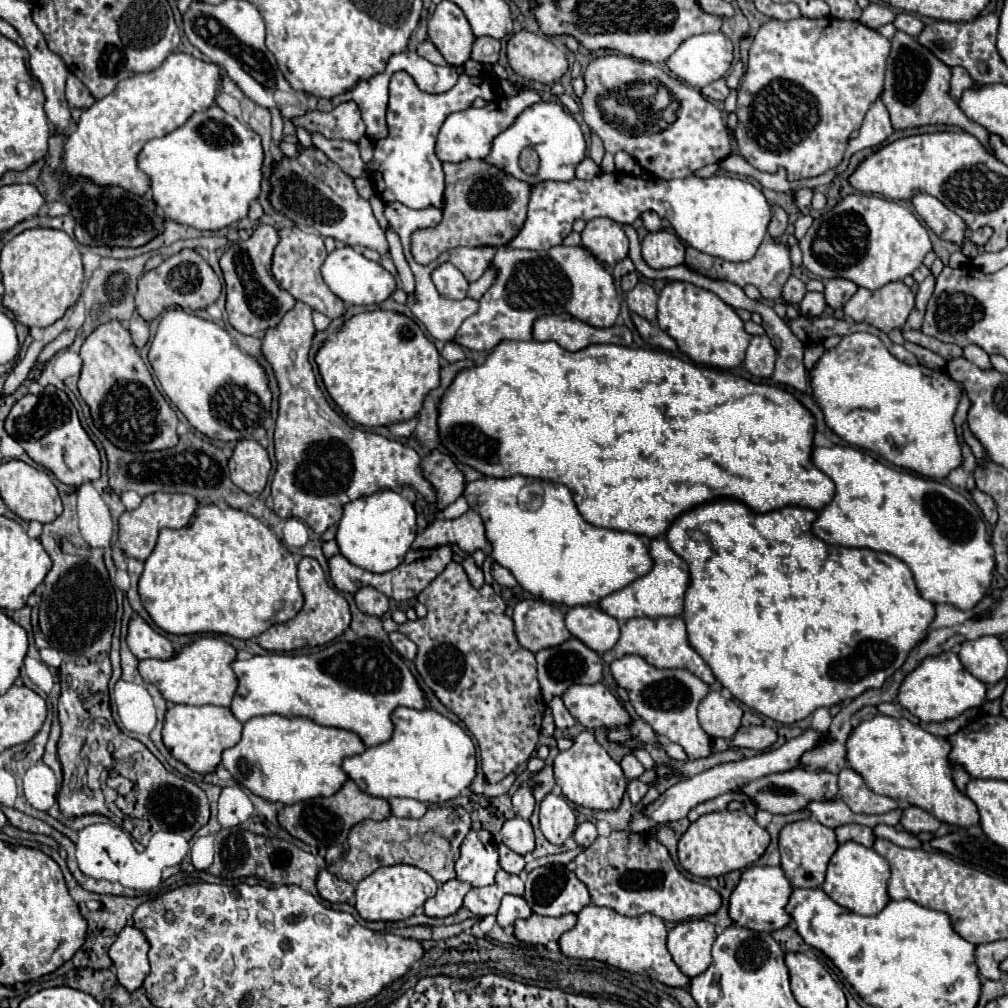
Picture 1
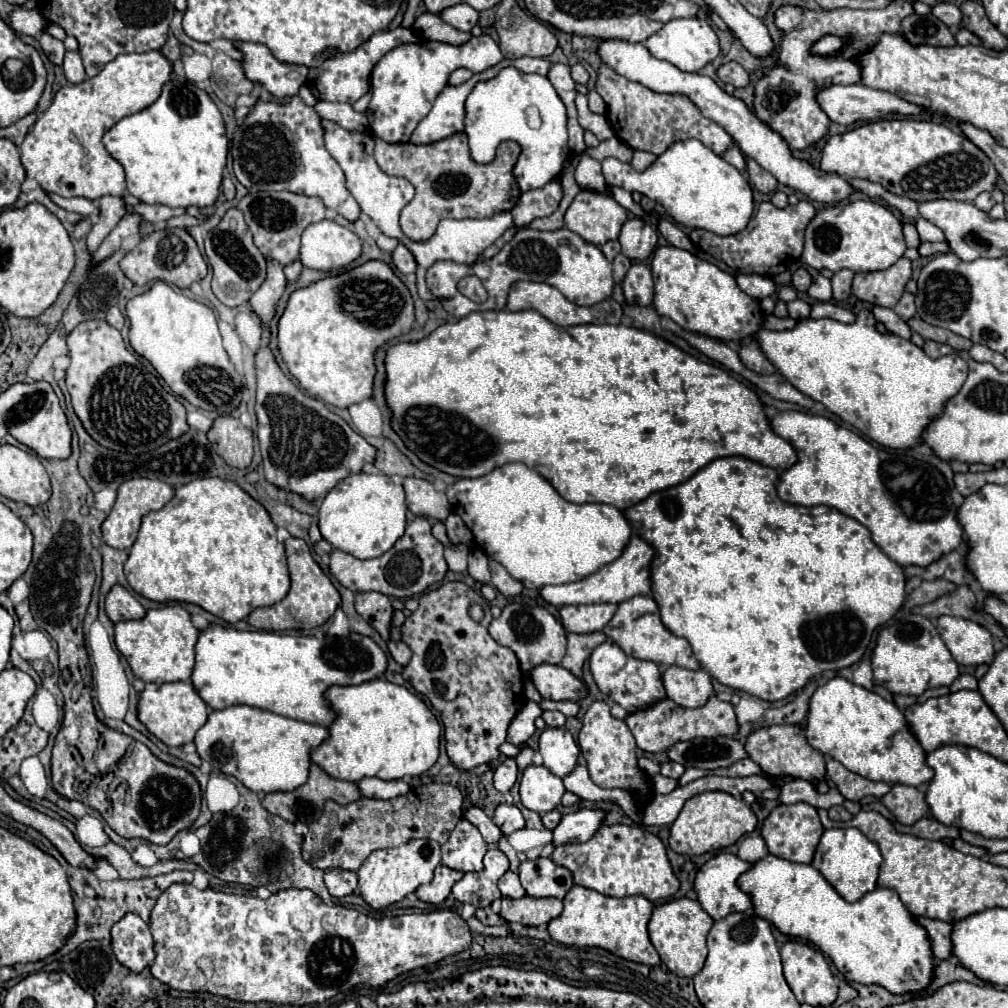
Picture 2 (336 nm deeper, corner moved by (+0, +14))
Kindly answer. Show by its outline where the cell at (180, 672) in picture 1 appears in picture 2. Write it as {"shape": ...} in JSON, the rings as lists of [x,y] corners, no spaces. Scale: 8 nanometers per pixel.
{"shape":[[[164,605],[158,609],[148,609],[142,619],[128,619],[114,623],[114,643],[116,649],[128,661],[132,673],[150,683],[170,683],[188,681],[194,665],[194,645],[198,629],[192,625],[190,615],[180,605]]]}

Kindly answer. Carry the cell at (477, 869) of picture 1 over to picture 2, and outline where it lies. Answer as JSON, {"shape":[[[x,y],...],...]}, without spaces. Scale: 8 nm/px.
{"shape":[[[460,821],[450,839],[442,845],[442,863],[456,871],[480,871],[484,853],[488,851],[486,841],[482,839],[480,831],[470,821]]]}

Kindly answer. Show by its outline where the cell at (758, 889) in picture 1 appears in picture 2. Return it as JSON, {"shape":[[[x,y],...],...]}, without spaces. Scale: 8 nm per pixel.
{"shape":[[[718,853],[714,855],[712,859],[708,859],[698,871],[696,871],[696,877],[694,877],[694,891],[696,891],[696,897],[698,897],[698,903],[702,905],[702,909],[712,917],[712,919],[724,919],[726,915],[730,913],[740,913],[740,911],[746,911],[752,907],[752,901],[750,897],[738,889],[736,885],[736,879],[740,873],[748,871],[750,869],[750,863],[738,859],[736,855],[732,853]]]}

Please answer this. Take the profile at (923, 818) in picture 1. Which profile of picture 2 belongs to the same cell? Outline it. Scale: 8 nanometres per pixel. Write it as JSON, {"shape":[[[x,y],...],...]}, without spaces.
{"shape":[[[892,785],[892,789],[882,797],[882,803],[902,825],[912,825],[928,813],[924,793],[908,785]]]}

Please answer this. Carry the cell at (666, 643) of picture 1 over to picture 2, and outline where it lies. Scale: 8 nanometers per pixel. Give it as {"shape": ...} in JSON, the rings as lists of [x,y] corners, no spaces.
{"shape":[[[638,595],[638,597],[632,597],[628,601],[622,601],[618,605],[618,611],[614,613],[612,621],[608,621],[608,625],[604,627],[604,633],[606,633],[608,639],[612,639],[630,657],[652,661],[652,663],[662,665],[662,667],[678,665],[678,667],[684,667],[684,669],[700,669],[698,661],[692,655],[688,641],[684,637],[676,637],[674,633],[670,633],[662,625],[658,605],[652,597]]]}

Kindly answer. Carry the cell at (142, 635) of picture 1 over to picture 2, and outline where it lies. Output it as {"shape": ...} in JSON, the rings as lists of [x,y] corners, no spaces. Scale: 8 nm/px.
{"shape":[[[114,585],[106,595],[106,615],[116,623],[124,619],[140,619],[144,617],[146,609],[130,595],[130,591],[122,585]]]}

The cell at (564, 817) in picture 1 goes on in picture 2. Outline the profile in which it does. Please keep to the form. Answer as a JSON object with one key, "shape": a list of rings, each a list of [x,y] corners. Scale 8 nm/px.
{"shape":[[[528,765],[522,771],[520,777],[520,799],[526,809],[532,809],[536,813],[552,811],[560,805],[560,799],[564,795],[562,779],[552,775],[546,767]]]}

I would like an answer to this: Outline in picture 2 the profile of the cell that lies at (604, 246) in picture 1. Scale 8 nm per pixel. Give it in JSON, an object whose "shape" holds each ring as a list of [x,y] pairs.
{"shape":[[[582,189],[564,215],[566,227],[594,245],[618,239],[626,219],[628,211],[610,195],[590,189]]]}

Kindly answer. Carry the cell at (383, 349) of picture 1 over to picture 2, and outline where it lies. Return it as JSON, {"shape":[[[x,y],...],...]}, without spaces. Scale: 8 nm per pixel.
{"shape":[[[372,259],[372,261],[366,261],[366,263],[358,265],[358,267],[354,267],[354,269],[344,271],[344,273],[340,273],[340,275],[332,275],[332,277],[314,281],[314,283],[310,283],[308,287],[296,289],[294,293],[290,293],[288,303],[286,303],[286,309],[284,309],[284,313],[280,315],[280,319],[278,319],[278,351],[282,353],[282,359],[284,359],[284,363],[286,363],[288,371],[290,371],[290,375],[298,379],[300,387],[302,387],[310,397],[320,399],[320,401],[324,401],[324,403],[328,403],[328,405],[342,407],[342,409],[344,409],[344,407],[348,407],[348,405],[352,405],[352,403],[356,403],[356,401],[364,401],[364,399],[370,399],[370,397],[372,397],[372,377],[374,377],[374,371],[376,371],[376,369],[374,369],[374,351],[376,351],[378,347],[382,347],[386,341],[390,341],[390,339],[394,339],[394,337],[398,337],[398,335],[408,333],[410,327],[412,327],[412,323],[414,323],[414,305],[412,305],[412,297],[410,297],[408,287],[394,275],[394,271],[392,271],[384,261]]]}

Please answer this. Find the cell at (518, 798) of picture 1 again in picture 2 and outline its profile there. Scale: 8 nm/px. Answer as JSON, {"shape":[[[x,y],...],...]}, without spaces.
{"shape":[[[506,757],[494,771],[494,787],[500,793],[508,793],[510,787],[516,783],[518,779],[518,767],[516,761],[512,757]]]}

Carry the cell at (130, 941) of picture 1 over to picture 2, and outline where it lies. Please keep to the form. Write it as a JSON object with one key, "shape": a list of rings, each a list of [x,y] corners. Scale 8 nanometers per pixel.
{"shape":[[[126,913],[112,927],[112,949],[116,959],[134,973],[140,973],[156,957],[150,927],[134,913]]]}

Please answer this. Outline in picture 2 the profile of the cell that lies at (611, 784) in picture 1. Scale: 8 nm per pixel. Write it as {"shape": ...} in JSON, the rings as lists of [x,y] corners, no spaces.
{"shape":[[[544,729],[538,737],[538,751],[544,767],[558,777],[566,777],[578,761],[578,745],[566,729]]]}

